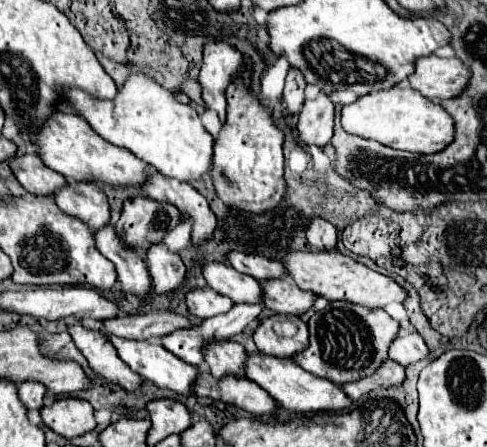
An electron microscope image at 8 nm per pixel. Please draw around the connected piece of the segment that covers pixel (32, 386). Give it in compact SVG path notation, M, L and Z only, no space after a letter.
M24 382L24 384L18 386L18 398L22 400L22 404L24 404L28 410L38 410L38 408L42 408L44 396L46 396L46 388L44 388L42 384Z

